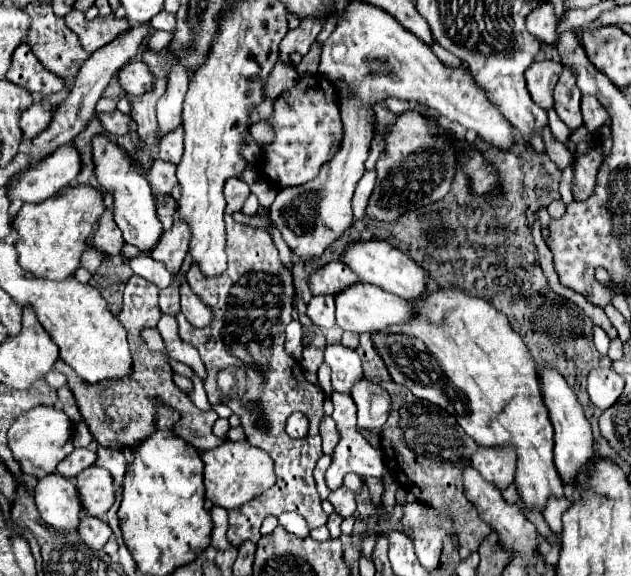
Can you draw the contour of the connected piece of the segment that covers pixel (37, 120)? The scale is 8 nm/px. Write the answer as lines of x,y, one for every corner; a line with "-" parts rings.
32,104
20,118
20,128
24,132
24,138
32,140
40,132
44,132
44,128
48,128
50,120
52,120
52,112
46,106

